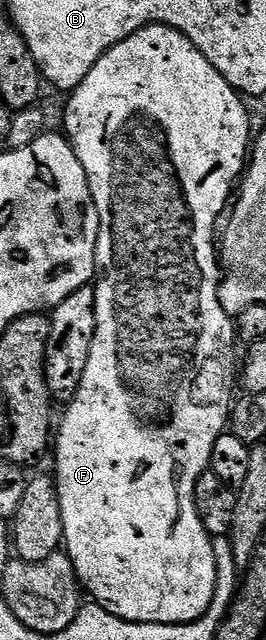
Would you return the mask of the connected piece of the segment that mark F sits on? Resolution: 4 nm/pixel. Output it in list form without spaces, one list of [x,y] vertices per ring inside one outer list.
[[[155,22],[149,24],[146,28],[140,28],[133,36],[124,36],[115,41],[112,49],[106,52],[104,57],[92,67],[90,74],[86,74],[84,81],[69,96],[72,97],[69,98],[68,109],[64,112],[65,130],[63,129],[63,131],[66,133],[68,143],[71,144],[73,150],[78,154],[78,162],[82,162],[82,170],[86,170],[88,175],[90,194],[94,198],[94,206],[98,210],[98,222],[100,225],[98,226],[96,275],[94,277],[94,287],[96,290],[96,333],[94,334],[94,342],[90,346],[90,362],[86,362],[86,374],[82,374],[80,388],[67,405],[67,408],[69,408],[68,413],[64,416],[64,421],[61,424],[59,421],[58,435],[54,440],[54,452],[56,448],[56,472],[54,471],[54,479],[56,481],[60,505],[62,506],[63,547],[68,553],[68,557],[72,559],[72,565],[76,571],[76,578],[81,589],[87,595],[89,592],[92,595],[89,597],[99,604],[101,608],[105,608],[110,614],[114,614],[123,620],[138,622],[139,624],[189,624],[206,615],[210,602],[214,598],[214,590],[216,589],[216,559],[212,549],[213,537],[209,536],[207,530],[202,526],[202,518],[198,514],[198,506],[196,505],[196,487],[198,486],[200,475],[209,471],[210,454],[214,450],[214,442],[218,442],[218,438],[224,435],[226,431],[226,425],[229,423],[229,413],[234,403],[232,391],[238,388],[238,352],[236,356],[238,328],[235,323],[232,325],[233,317],[226,310],[222,310],[222,302],[218,298],[222,269],[218,259],[218,224],[216,228],[216,219],[220,215],[222,215],[221,217],[225,215],[226,209],[230,204],[230,197],[234,192],[234,185],[241,179],[242,173],[246,168],[246,161],[250,156],[248,112],[244,109],[243,102],[245,103],[245,101],[242,99],[241,93],[237,92],[232,85],[226,82],[224,75],[196,49],[194,42],[190,42],[190,38],[186,38],[178,30],[167,28],[165,24],[157,24]]]

